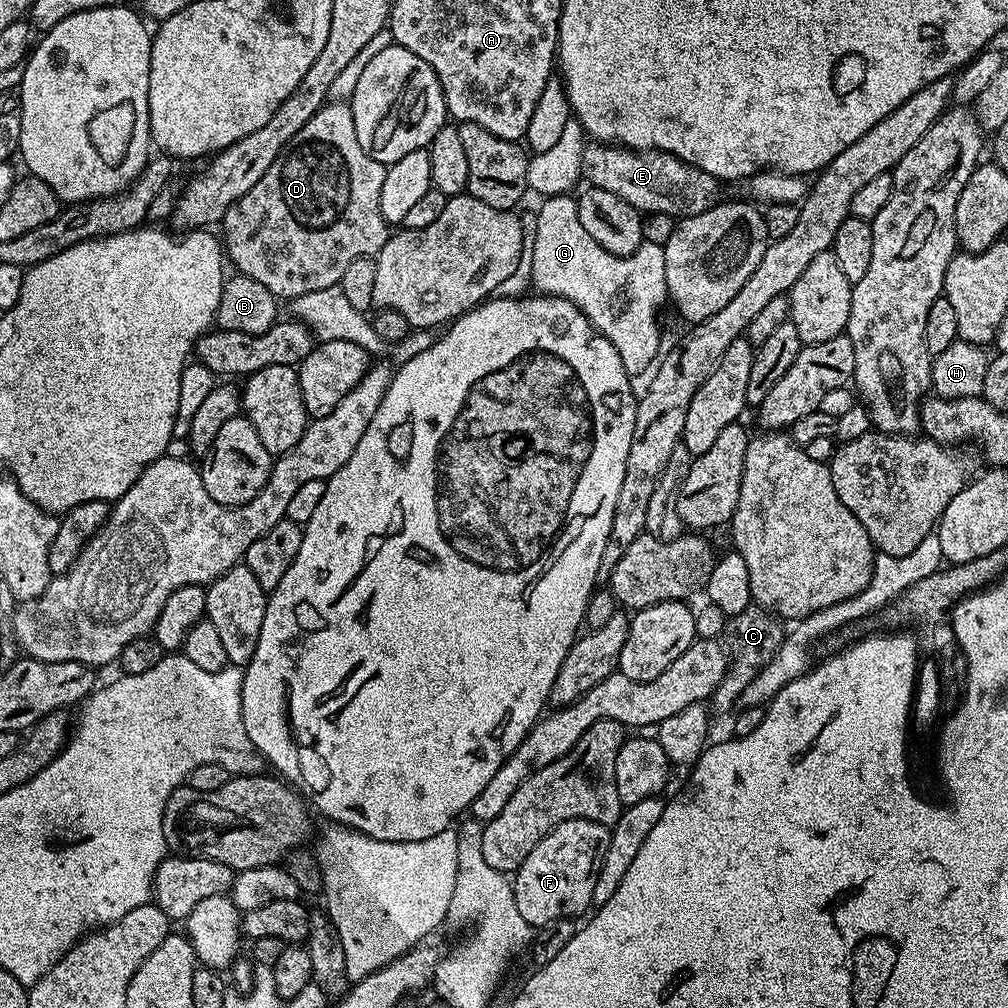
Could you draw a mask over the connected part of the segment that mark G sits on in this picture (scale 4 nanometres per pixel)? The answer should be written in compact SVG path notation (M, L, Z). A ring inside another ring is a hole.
M571 195L549 196L543 203L536 216L536 233L530 236L533 289L574 302L592 327L618 350L629 377L647 373L662 352L656 311L669 299L663 247L645 242L634 254L615 256L586 234Z

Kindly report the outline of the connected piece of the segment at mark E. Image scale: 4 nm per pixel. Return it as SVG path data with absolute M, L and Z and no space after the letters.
M592 142L584 149L581 160L583 179L591 187L610 190L618 198L626 198L641 214L683 218L702 214L721 199L721 181L700 168L687 164L669 152L638 152L634 148Z

